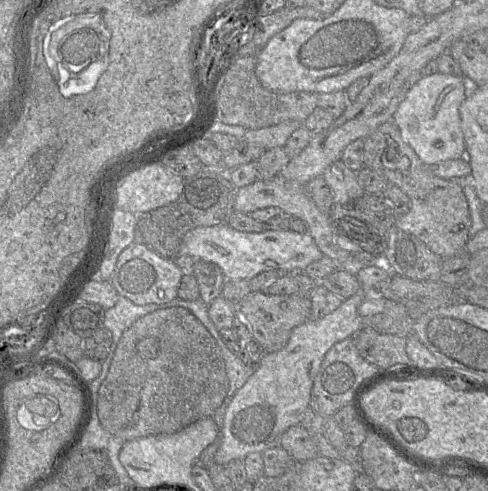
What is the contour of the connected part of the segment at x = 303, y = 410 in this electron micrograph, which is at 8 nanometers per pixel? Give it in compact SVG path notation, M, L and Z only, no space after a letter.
M382 262L361 268L356 273L360 288L353 296L345 299L327 316L307 320L295 327L282 349L265 353L225 412L222 441L214 457L215 463L227 465L233 460L243 460L250 453L262 453L266 449L279 446L282 434L288 428L301 424L310 409L314 380L326 353L334 344L355 336L364 327L364 319L358 314L358 307L364 300L384 298L379 291L379 284L386 282L391 274Z

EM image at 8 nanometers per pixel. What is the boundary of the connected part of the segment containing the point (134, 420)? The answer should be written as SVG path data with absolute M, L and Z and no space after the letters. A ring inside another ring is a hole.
M171 307L149 313L122 335L107 377L98 391L101 425L123 440L173 434L207 417L213 417L229 391L229 379L220 347L202 322L188 309Z

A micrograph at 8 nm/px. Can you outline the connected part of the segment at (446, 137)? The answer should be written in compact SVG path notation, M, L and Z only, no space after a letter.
M435 73L422 77L409 90L392 117L402 139L426 165L465 156L465 139L461 128L460 106L470 94L470 84L463 77Z

